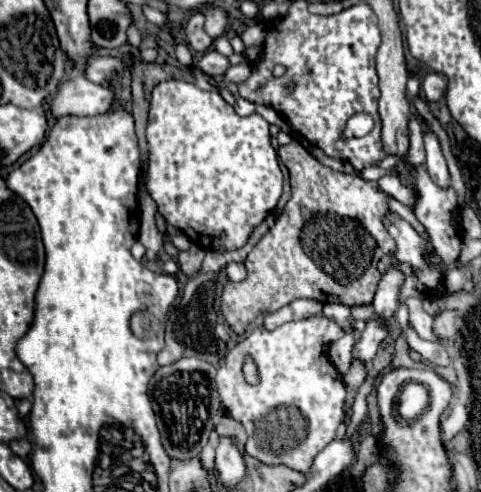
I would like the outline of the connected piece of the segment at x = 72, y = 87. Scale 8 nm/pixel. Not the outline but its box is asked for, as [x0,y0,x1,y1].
[48,74,114,118]

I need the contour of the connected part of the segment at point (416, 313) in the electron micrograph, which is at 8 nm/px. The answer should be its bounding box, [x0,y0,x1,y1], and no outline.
[404,298,436,342]

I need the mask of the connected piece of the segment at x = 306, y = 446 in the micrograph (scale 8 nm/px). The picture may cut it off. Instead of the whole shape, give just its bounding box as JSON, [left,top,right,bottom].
[216,314,346,472]

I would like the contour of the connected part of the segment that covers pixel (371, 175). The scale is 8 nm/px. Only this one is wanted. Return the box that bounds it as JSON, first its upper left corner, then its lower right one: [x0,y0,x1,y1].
[360,166,396,180]

